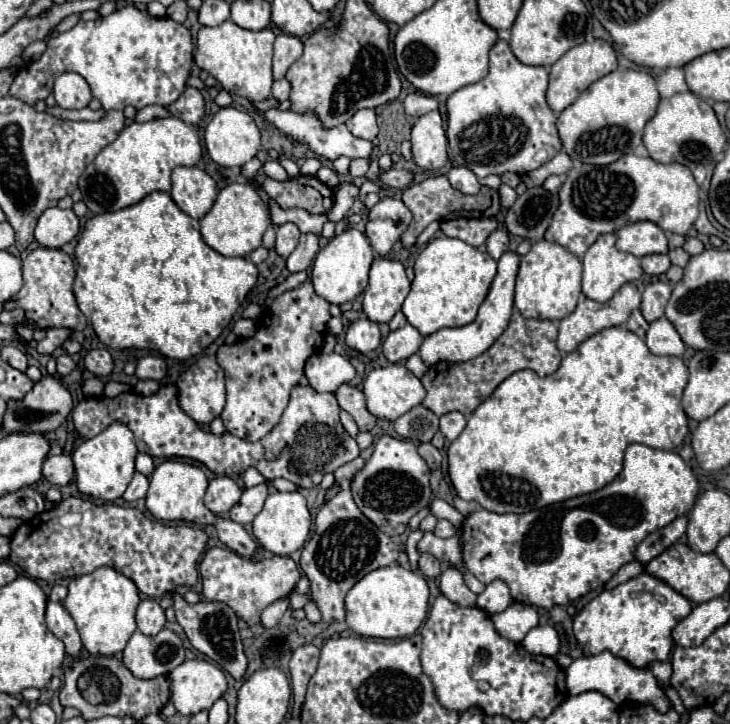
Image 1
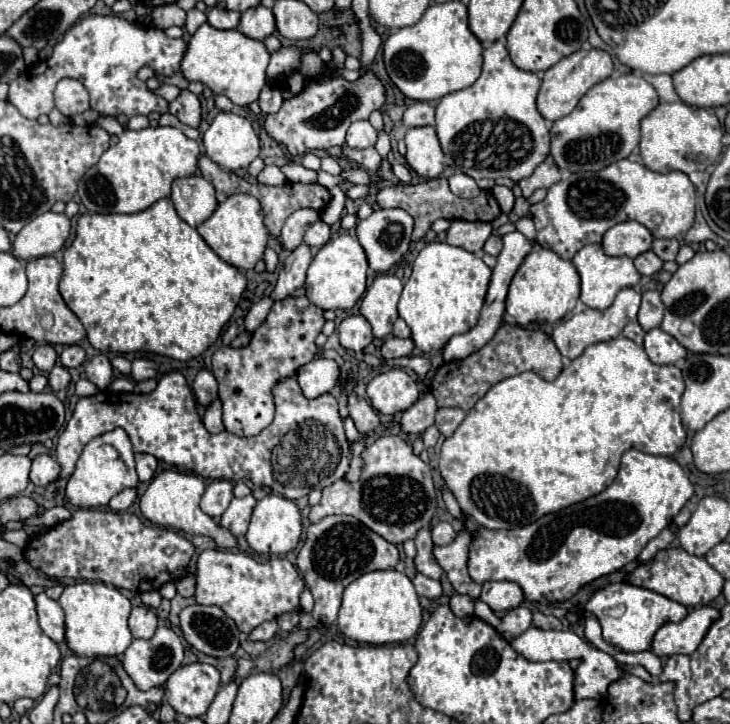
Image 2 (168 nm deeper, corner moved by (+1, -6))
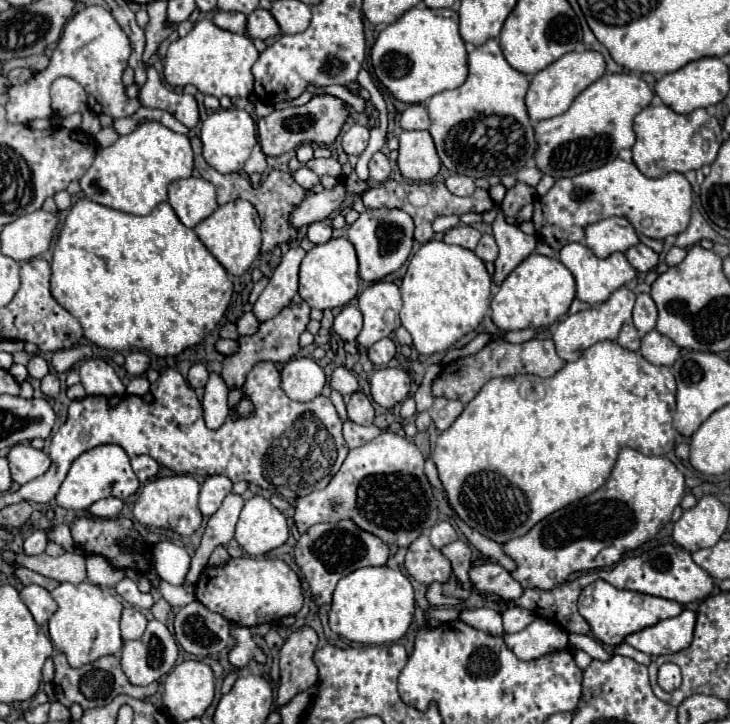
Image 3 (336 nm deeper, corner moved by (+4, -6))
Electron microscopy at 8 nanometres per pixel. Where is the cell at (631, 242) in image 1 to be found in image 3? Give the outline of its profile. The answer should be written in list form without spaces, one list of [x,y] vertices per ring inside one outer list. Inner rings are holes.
[[[610,217],[586,227],[586,245],[594,251],[596,257],[602,259],[616,251],[626,253],[632,245],[638,243],[638,233],[626,217]]]

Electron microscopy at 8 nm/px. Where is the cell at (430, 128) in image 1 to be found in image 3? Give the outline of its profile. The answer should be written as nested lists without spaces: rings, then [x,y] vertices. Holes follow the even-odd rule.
[[[402,131],[398,167],[406,179],[430,181],[440,171],[440,157],[428,131]]]

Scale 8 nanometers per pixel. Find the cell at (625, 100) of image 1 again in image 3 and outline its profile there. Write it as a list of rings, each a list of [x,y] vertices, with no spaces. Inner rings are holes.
[[[606,73],[580,93],[564,115],[544,119],[534,127],[538,141],[534,159],[538,163],[538,169],[546,175],[552,175],[554,179],[574,177],[618,157],[620,149],[630,149],[634,145],[634,117],[650,105],[652,97],[654,91],[642,77]]]

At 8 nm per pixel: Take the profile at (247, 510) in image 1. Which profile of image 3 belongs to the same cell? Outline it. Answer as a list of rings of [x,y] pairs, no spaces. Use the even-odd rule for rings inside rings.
[[[230,493],[222,507],[208,519],[206,523],[206,531],[202,537],[200,547],[196,549],[196,555],[192,557],[192,565],[190,571],[184,579],[184,585],[194,585],[202,573],[202,569],[208,563],[208,557],[212,555],[212,551],[218,545],[228,545],[228,541],[234,537],[236,531],[236,521],[240,517],[240,509],[244,507],[244,499],[236,493]]]

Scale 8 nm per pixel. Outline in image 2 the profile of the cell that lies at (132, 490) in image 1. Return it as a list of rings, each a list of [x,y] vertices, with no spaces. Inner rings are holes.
[[[125,489],[123,493],[119,493],[119,495],[115,495],[111,501],[109,501],[109,507],[113,509],[113,511],[125,511],[125,509],[129,509],[131,505],[133,505],[133,499],[137,497],[137,491],[135,489]]]

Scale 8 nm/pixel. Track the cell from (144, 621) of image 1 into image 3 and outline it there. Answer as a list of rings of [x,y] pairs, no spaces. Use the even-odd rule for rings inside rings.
[[[126,607],[122,611],[122,623],[120,623],[120,629],[122,629],[122,639],[140,639],[144,635],[144,629],[146,629],[146,623],[148,619],[142,615],[140,609],[136,607]]]

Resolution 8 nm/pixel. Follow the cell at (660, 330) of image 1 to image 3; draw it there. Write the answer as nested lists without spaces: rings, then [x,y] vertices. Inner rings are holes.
[[[650,331],[642,337],[640,353],[654,365],[674,365],[674,361],[680,355],[680,349],[672,339],[664,337],[658,331]]]

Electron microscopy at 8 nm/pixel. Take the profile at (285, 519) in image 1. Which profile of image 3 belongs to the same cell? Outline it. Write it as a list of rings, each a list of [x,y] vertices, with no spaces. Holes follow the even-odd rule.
[[[254,495],[240,513],[234,537],[248,555],[264,555],[288,541],[288,523],[268,499]]]

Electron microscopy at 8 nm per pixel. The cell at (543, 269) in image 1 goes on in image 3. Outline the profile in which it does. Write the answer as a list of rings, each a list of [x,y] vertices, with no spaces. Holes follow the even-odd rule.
[[[532,253],[498,287],[498,293],[492,301],[492,321],[500,331],[552,325],[568,311],[574,295],[576,283],[572,273],[558,259]]]

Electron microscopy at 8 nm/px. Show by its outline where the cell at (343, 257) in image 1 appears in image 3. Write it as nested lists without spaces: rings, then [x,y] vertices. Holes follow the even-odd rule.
[[[330,239],[322,245],[314,245],[312,251],[306,253],[302,265],[300,265],[300,297],[312,307],[312,309],[338,309],[350,303],[350,299],[356,297],[360,285],[358,277],[358,257],[354,245],[346,239]]]

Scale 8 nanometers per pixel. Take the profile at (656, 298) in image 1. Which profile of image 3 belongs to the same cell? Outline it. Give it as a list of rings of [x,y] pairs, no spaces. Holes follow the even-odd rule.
[[[646,293],[638,295],[632,317],[634,317],[634,325],[640,333],[648,333],[656,327],[656,305],[650,295],[646,295]]]

